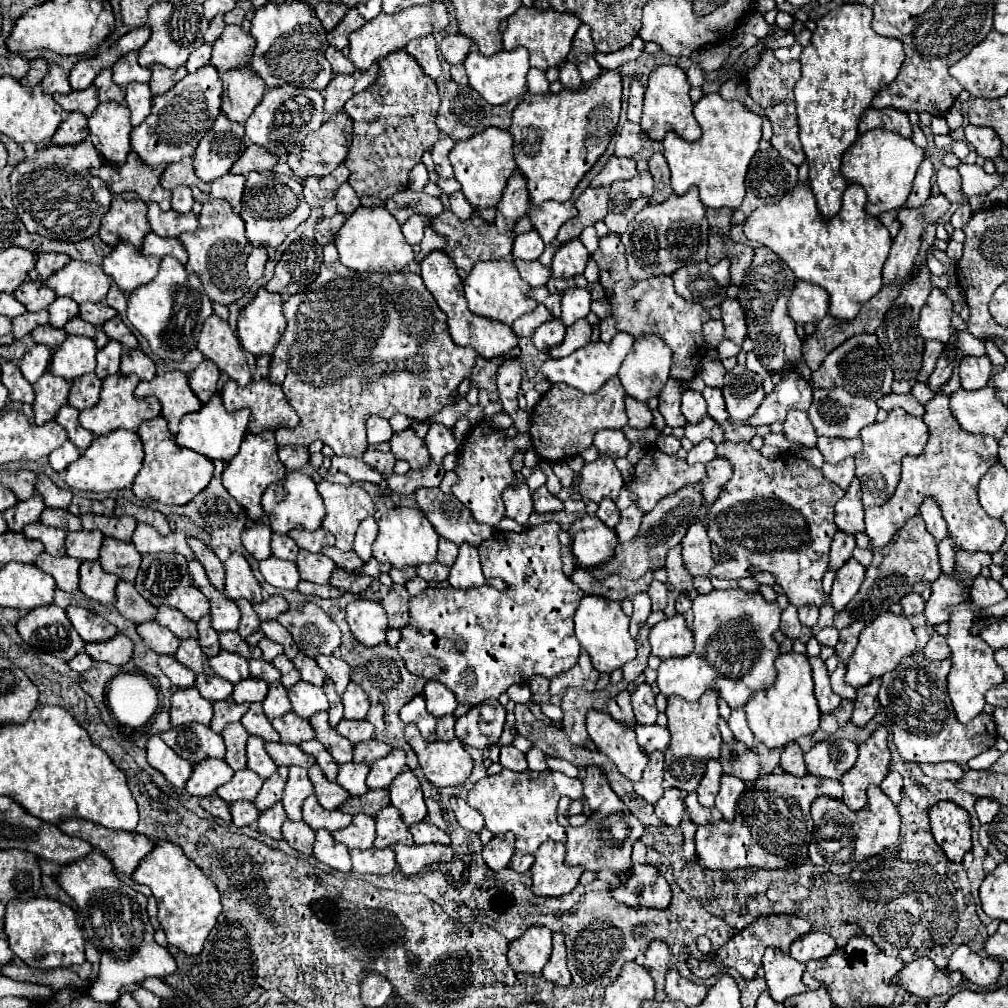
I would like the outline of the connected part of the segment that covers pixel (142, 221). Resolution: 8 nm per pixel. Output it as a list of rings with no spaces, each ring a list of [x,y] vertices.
[[[114,196],[112,206],[100,224],[100,238],[110,246],[116,246],[122,240],[142,248],[142,240],[148,232],[150,222],[146,218],[146,202],[136,196]]]

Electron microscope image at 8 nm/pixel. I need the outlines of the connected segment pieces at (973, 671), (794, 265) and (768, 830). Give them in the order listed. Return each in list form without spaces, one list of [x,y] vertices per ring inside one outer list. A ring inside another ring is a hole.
[[[968,602],[960,604],[958,608],[954,608],[954,614],[950,616],[950,632],[948,632],[948,646],[952,648],[952,668],[948,674],[948,694],[950,700],[954,704],[954,712],[958,716],[958,720],[962,724],[970,722],[976,714],[982,712],[986,700],[984,694],[992,688],[1004,682],[1004,672],[998,668],[998,664],[994,662],[994,650],[982,640],[970,634],[970,626],[972,626],[972,618],[966,616],[964,612],[974,612],[974,606]]]
[[[798,182],[798,186],[794,186],[790,194],[784,194],[778,204],[754,210],[754,214],[750,214],[750,218],[746,218],[744,222],[744,234],[782,256],[782,260],[792,268],[798,280],[822,286],[830,294],[830,314],[846,320],[854,318],[860,312],[862,304],[882,288],[882,268],[892,248],[892,236],[880,222],[880,218],[866,214],[866,192],[858,184],[848,184],[840,212],[832,218],[824,218],[816,208],[816,198],[810,192],[810,184]]]
[[[772,772],[752,782],[738,800],[736,820],[720,820],[696,830],[696,852],[710,870],[734,870],[744,866],[756,868],[790,868],[808,860],[808,844],[812,838],[810,804],[818,796],[842,798],[842,784],[834,778],[818,778],[806,774],[794,778],[786,772]]]

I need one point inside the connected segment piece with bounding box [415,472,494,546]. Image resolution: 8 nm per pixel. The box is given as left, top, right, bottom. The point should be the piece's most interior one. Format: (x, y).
(452, 520)

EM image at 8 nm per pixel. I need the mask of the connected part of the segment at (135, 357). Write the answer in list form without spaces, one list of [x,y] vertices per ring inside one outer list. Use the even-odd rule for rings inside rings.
[[[128,350],[122,354],[122,374],[136,374],[140,380],[152,380],[156,376],[156,364],[142,350]]]

